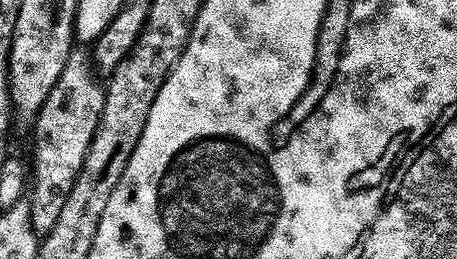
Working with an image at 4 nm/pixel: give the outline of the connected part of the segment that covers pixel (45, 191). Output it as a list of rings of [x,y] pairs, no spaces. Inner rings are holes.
[[[81,46],[74,47],[63,66],[63,74],[59,74],[59,82],[55,82],[51,94],[47,94],[43,106],[35,113],[31,187],[27,199],[31,226],[39,234],[49,232],[51,226],[55,226],[63,210],[63,202],[67,202],[67,194],[71,194],[71,186],[75,186],[83,158],[87,158],[91,138],[99,126],[105,90],[102,81],[97,81],[97,74],[92,55],[86,49],[84,52]]]

